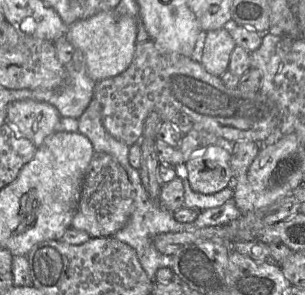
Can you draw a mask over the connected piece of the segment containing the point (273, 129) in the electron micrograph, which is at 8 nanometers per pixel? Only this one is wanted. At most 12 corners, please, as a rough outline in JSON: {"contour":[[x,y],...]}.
{"contour":[[137,43],[95,84],[106,131],[132,146],[156,112],[184,135],[263,144],[276,103],[196,59]]}

